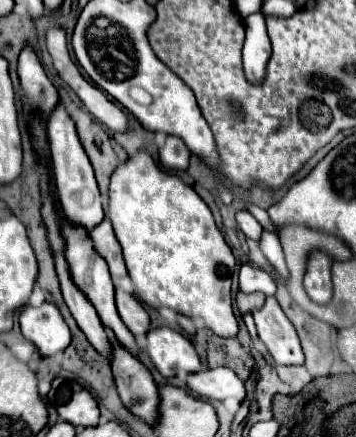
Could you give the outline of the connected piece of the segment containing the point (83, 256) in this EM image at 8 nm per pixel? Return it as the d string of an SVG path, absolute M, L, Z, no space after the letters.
M63 218L63 236L65 236L65 258L69 262L69 270L71 270L71 278L73 282L77 284L77 288L81 292L85 292L85 296L91 300L91 304L95 306L103 326L111 328L115 338L121 342L121 346L125 346L129 352L137 354L135 352L135 340L133 340L133 334L125 328L125 324L121 324L121 318L117 316L117 308L115 308L115 296L113 296L113 282L111 282L111 276L109 276L109 270L107 270L107 264L105 260L101 260L101 256L93 250L93 242L89 240L89 234L83 230L83 228L75 228L71 224L67 224L67 220Z

